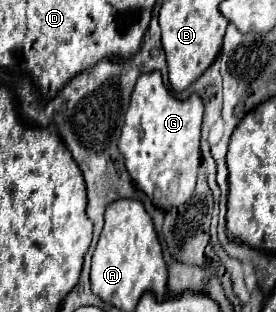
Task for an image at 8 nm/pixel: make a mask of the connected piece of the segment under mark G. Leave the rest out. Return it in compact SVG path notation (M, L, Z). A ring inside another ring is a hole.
M158 70L142 74L134 84L118 148L130 178L154 206L172 208L190 200L200 168L202 116L202 98L198 94L192 94L186 100L174 98L166 90Z

